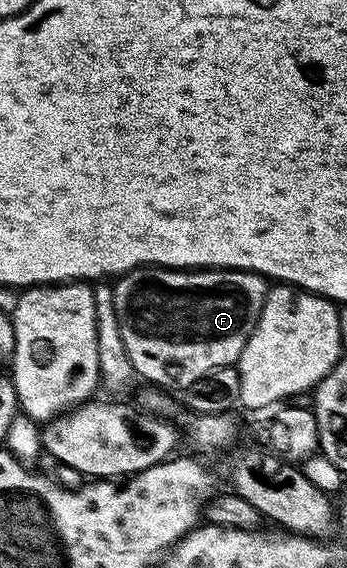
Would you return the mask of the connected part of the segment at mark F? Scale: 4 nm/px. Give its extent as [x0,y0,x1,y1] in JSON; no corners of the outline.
[113,266,270,392]

